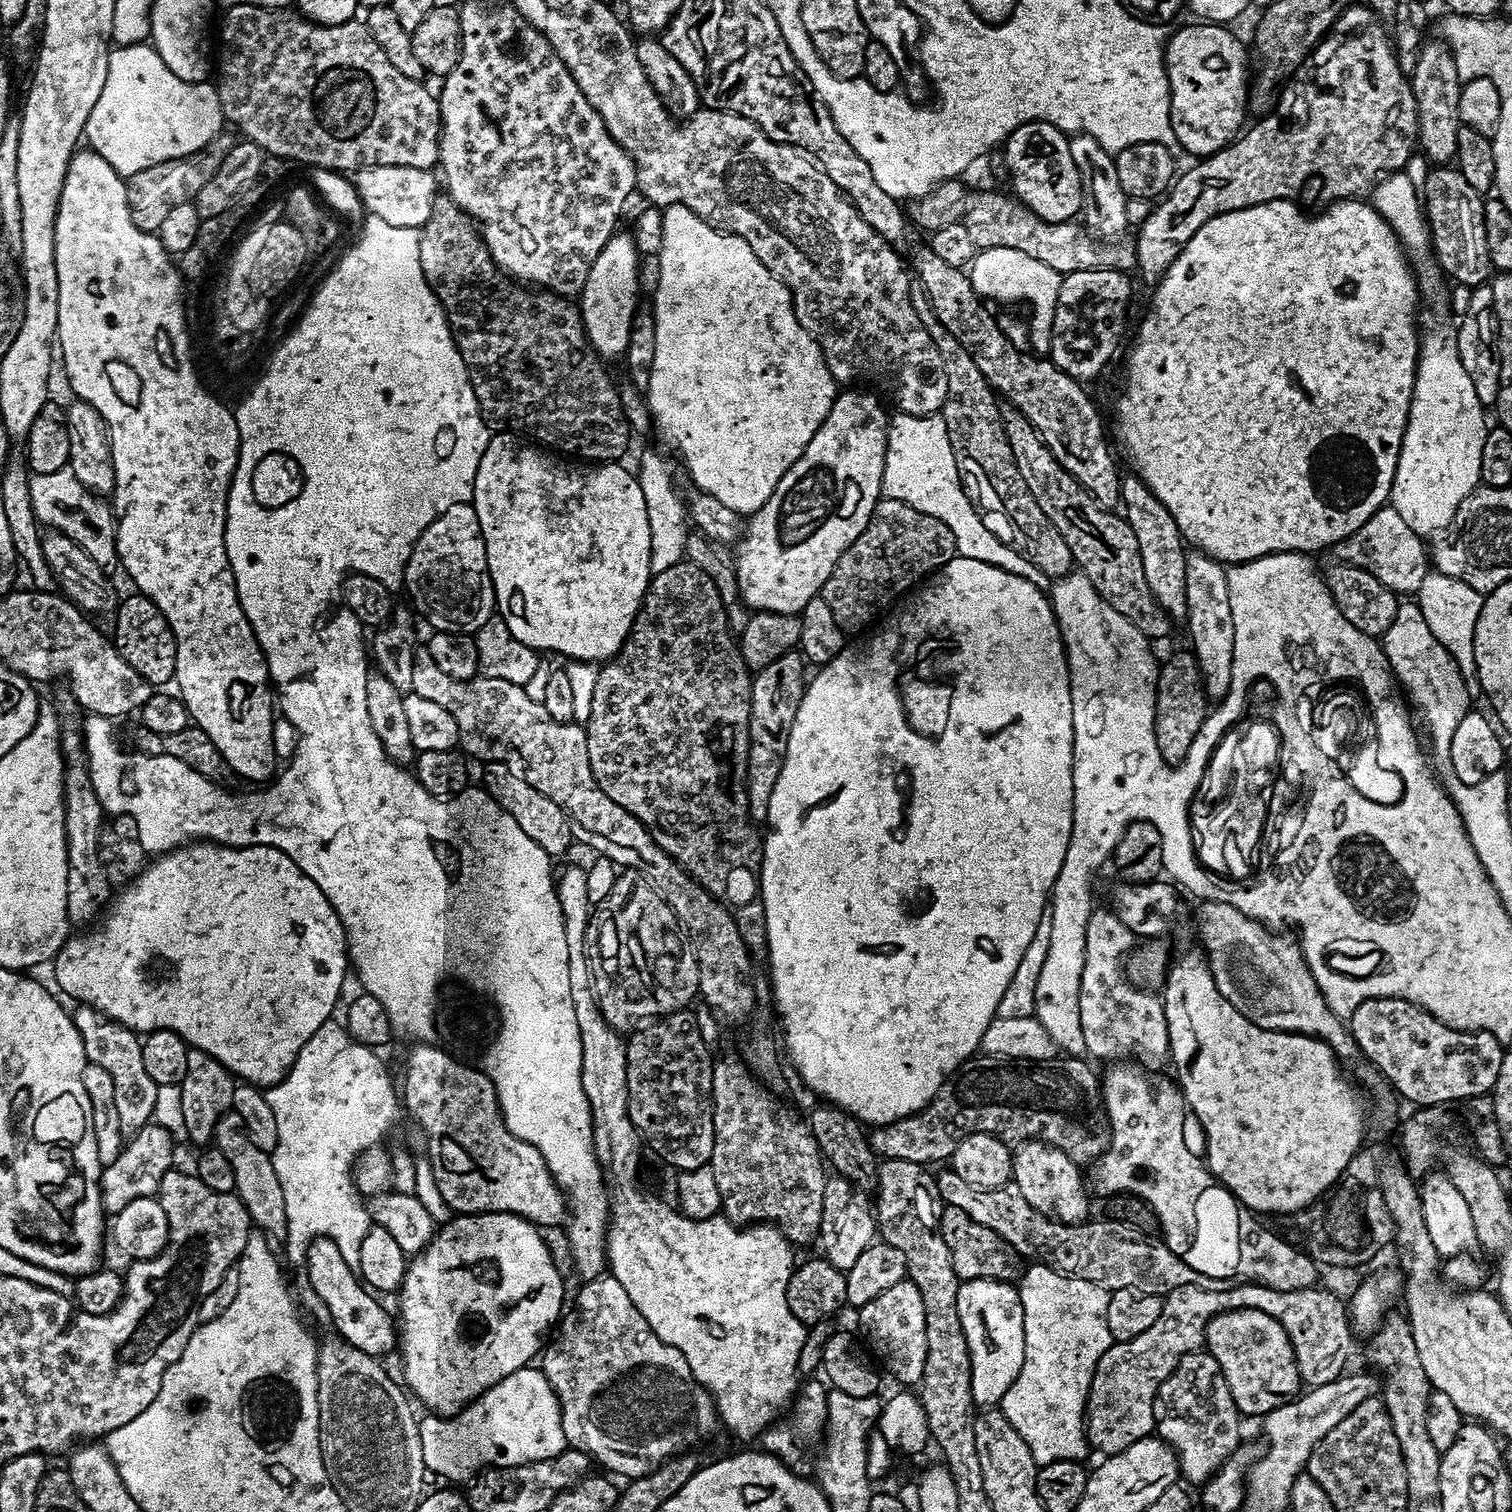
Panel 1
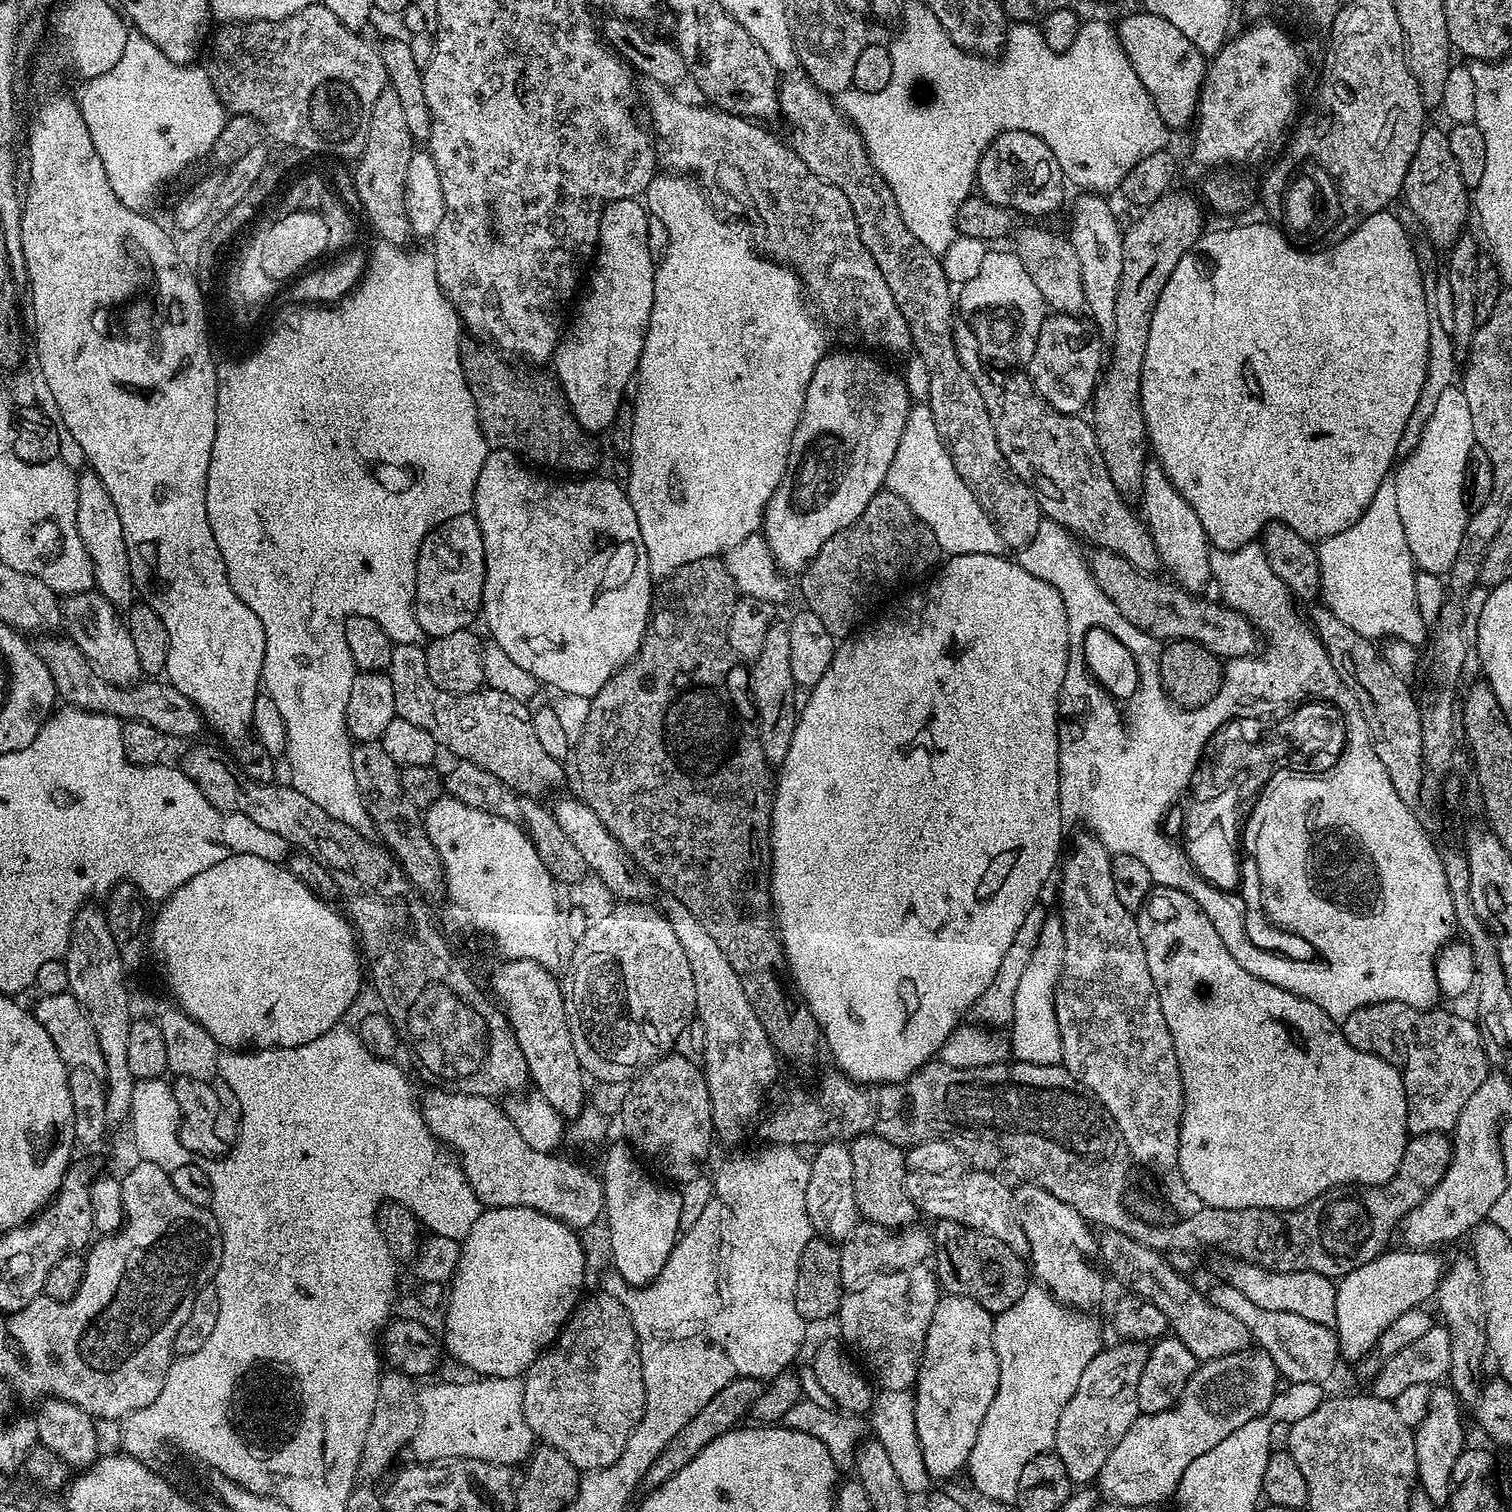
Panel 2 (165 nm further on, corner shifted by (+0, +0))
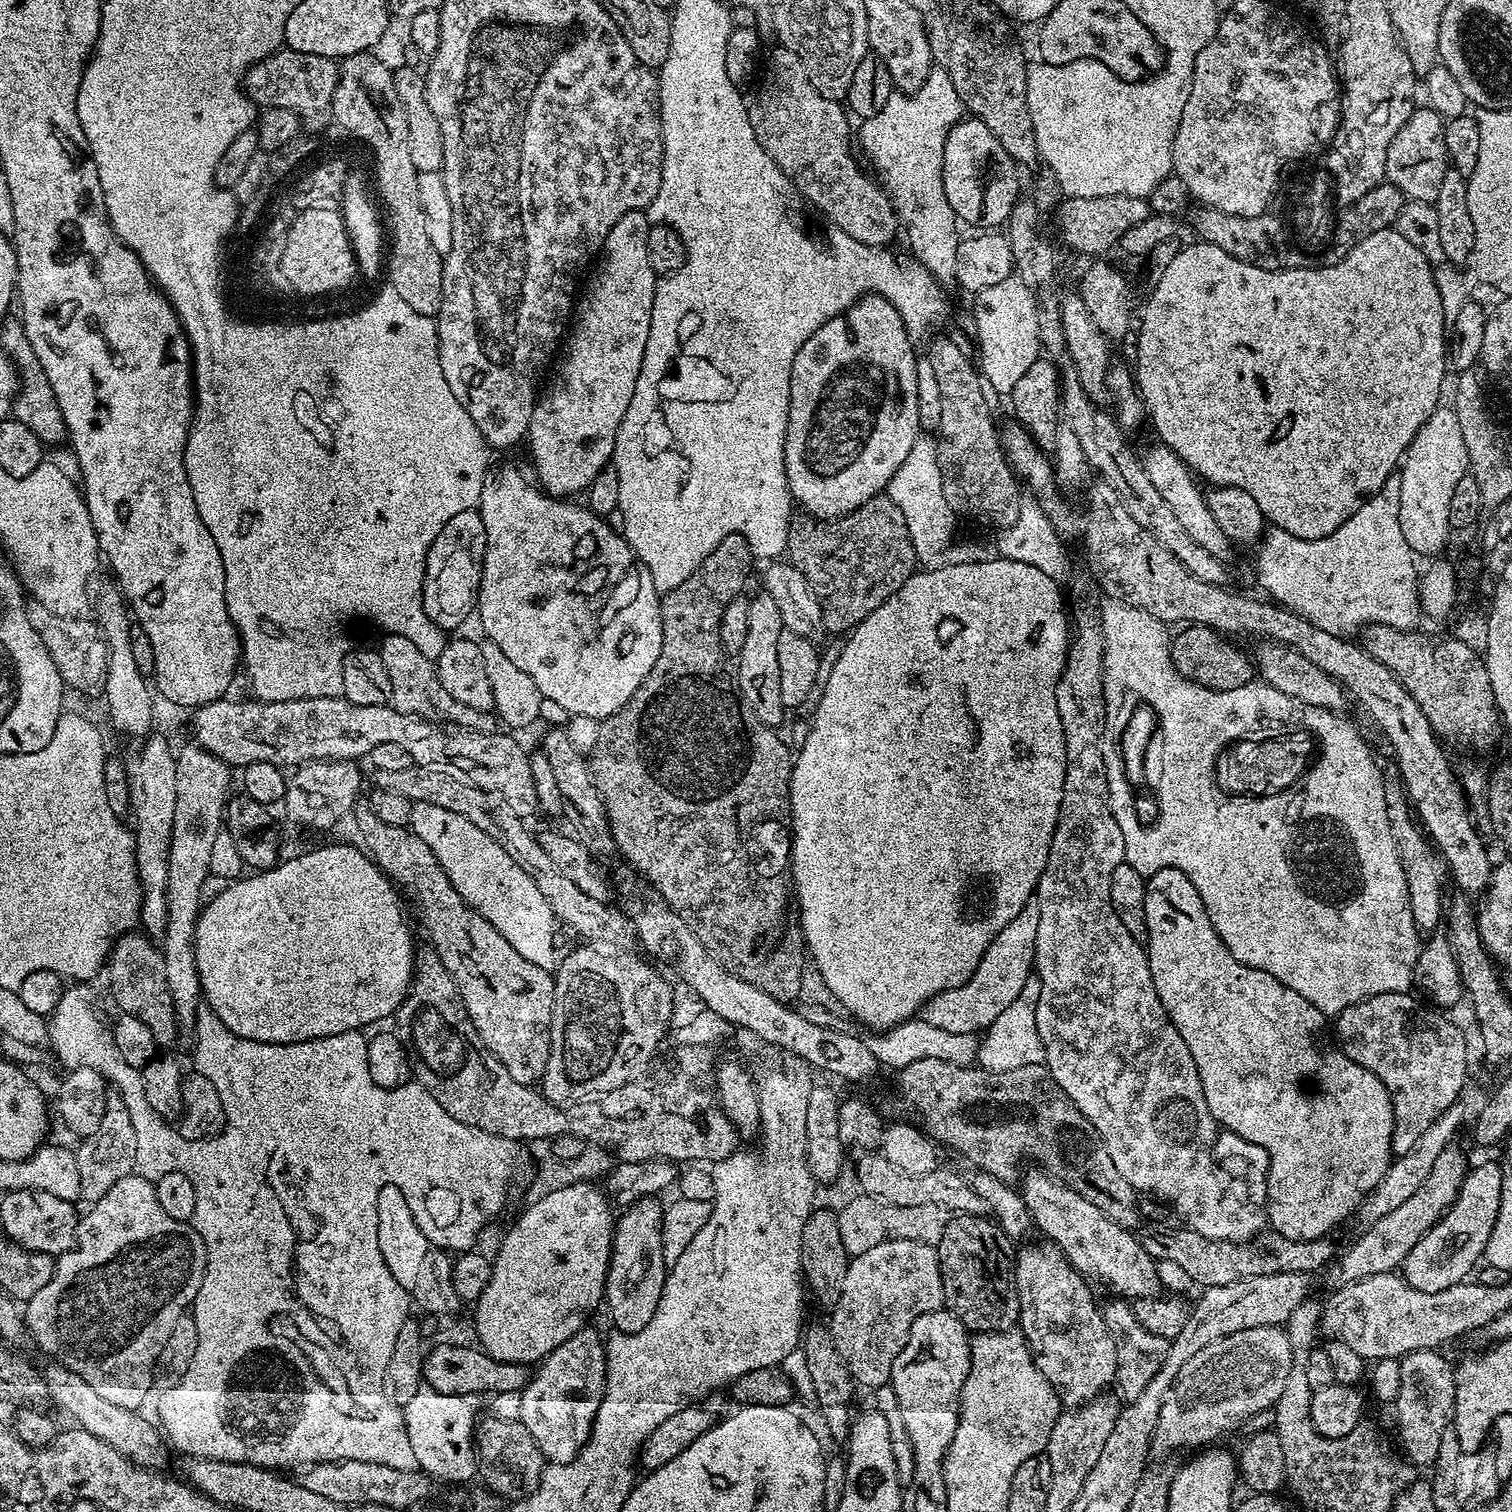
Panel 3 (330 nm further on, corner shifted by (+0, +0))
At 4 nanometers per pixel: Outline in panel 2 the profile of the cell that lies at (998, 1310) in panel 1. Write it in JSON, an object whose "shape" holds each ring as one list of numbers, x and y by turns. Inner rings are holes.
{"shape":[[944,1294,934,1306,916,1369,914,1420,926,1470,937,1481,954,1475,967,1465,970,1450,974,1450,974,1438,978,1438,978,1426,982,1426,982,1418,986,1418,986,1410,990,1410,990,1402,994,1402,994,1394,998,1394,1000,1367,992,1337,993,1319,993,1313,974,1302,974,1298]]}

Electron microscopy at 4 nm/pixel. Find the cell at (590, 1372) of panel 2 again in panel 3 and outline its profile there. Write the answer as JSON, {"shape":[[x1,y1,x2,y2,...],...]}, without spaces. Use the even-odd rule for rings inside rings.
{"shape":[[591,1326,574,1333,562,1346,535,1365,530,1379,520,1389,519,1422,530,1430,548,1464,570,1462,592,1436,592,1423,604,1397,608,1381,608,1354,605,1341]]}

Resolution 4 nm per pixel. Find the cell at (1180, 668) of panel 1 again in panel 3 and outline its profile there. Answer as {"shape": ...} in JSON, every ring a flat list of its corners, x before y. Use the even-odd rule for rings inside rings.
{"shape":[[1190,624,1181,627,1177,632,1171,637,1172,662,1182,678,1214,692,1238,690,1238,686,1253,679,1253,657,1249,653,1247,656,1242,649,1235,648,1228,641,1231,639,1225,638,1215,628,1208,628,1205,624]]}

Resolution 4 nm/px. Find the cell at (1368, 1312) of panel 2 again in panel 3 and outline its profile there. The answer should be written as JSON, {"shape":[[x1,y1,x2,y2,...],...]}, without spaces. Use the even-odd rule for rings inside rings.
{"shape":[[1488,1160,1477,1168,1475,1165,1465,1176,1456,1196,1456,1203,1430,1232,1417,1242,1414,1250,1406,1254,1402,1275,1414,1290,1426,1290,1426,1294,1450,1290,1450,1286,1465,1283,1481,1263,1486,1242,1490,1242,1490,1232,1494,1230,1494,1222,1498,1222,1498,1206,1502,1202,1502,1182,1506,1172,1497,1164]]}

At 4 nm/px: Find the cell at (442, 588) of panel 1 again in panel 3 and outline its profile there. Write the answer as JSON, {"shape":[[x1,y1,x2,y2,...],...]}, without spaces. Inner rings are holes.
{"shape":[[476,510,454,514,454,518,450,518,442,530,438,530,438,538,434,538,426,554,422,590,424,609,430,622,442,629,451,630,458,627,471,612,473,615,477,611,476,599,480,593,487,545,486,526]]}

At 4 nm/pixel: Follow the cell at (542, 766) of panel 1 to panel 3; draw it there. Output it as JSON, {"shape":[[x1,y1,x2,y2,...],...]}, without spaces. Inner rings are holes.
{"shape":[[388,634,383,639,384,641,378,645,378,651,382,658,382,666,386,666,386,674,390,674,391,707,398,709,402,714,420,716,423,720,434,720,445,724,459,724,460,727,472,728,475,732,490,732,497,727,498,720,492,712,474,710,470,706,458,702,458,698,452,697,447,690,442,690,442,682,436,673,435,663,428,660,426,654,422,654,422,650,418,650,418,646,414,646,414,642,410,642,410,638]]}

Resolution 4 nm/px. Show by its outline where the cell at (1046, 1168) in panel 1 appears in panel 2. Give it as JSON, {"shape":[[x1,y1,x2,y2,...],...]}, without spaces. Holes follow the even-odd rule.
{"shape":[[1031,1182,1017,1185,1013,1189,1013,1200,1019,1225,1026,1234,1028,1260,1035,1279,1067,1307,1088,1310,1098,1303,1104,1292,1104,1280,1093,1268,1091,1260,1097,1251,1098,1240,1084,1216,1045,1188]]}

